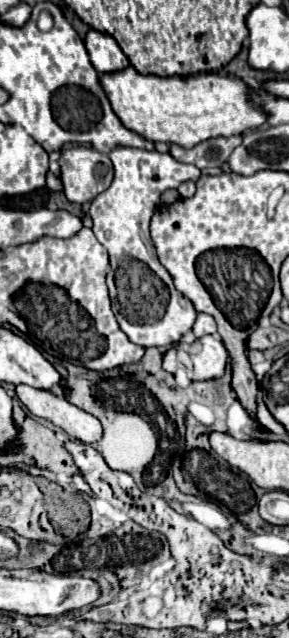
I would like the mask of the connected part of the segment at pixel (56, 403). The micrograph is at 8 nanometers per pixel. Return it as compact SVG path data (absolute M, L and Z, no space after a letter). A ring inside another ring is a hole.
M18 385L16 395L32 415L52 421L54 425L62 427L72 439L88 445L102 439L102 423L70 401L28 385Z

